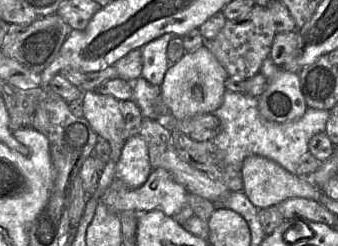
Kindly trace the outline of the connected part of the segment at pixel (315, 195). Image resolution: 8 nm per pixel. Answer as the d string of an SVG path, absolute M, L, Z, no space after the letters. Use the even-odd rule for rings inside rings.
M260 155L248 156L243 161L242 179L244 193L258 209L278 206L282 201L292 197L320 201L322 195L321 190L307 180L306 177L292 174L277 162Z

